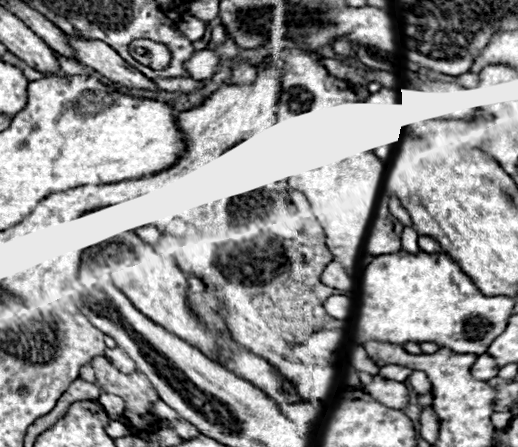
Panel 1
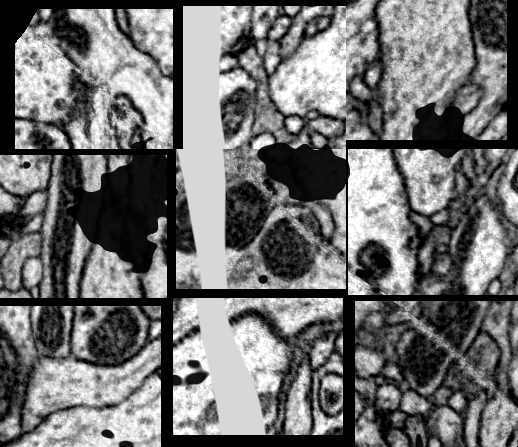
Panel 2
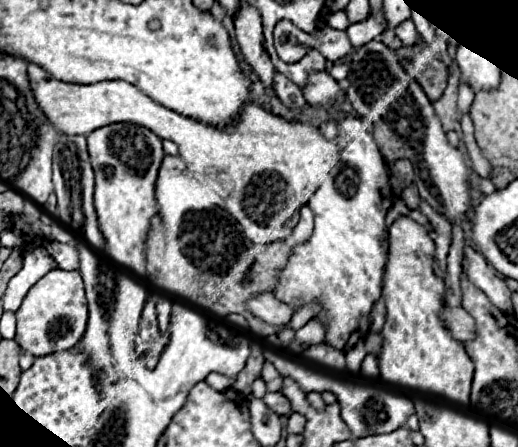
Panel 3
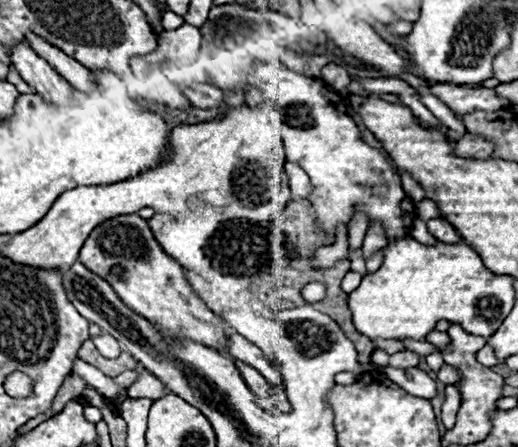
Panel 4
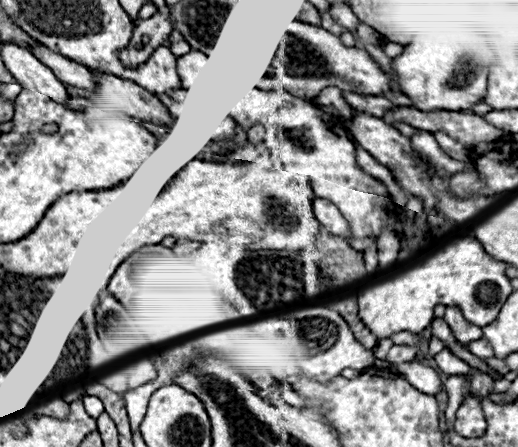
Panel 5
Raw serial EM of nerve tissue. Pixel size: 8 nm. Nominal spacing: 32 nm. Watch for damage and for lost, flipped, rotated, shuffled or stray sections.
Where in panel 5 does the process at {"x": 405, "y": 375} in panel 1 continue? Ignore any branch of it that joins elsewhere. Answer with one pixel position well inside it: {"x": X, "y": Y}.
{"x": 396, "y": 354}

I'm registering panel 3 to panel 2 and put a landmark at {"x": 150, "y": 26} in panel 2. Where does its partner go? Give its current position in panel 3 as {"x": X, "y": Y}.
{"x": 189, "y": 435}

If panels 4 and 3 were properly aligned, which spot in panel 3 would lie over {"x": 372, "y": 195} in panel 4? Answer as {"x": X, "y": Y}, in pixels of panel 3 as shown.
{"x": 347, "y": 289}

